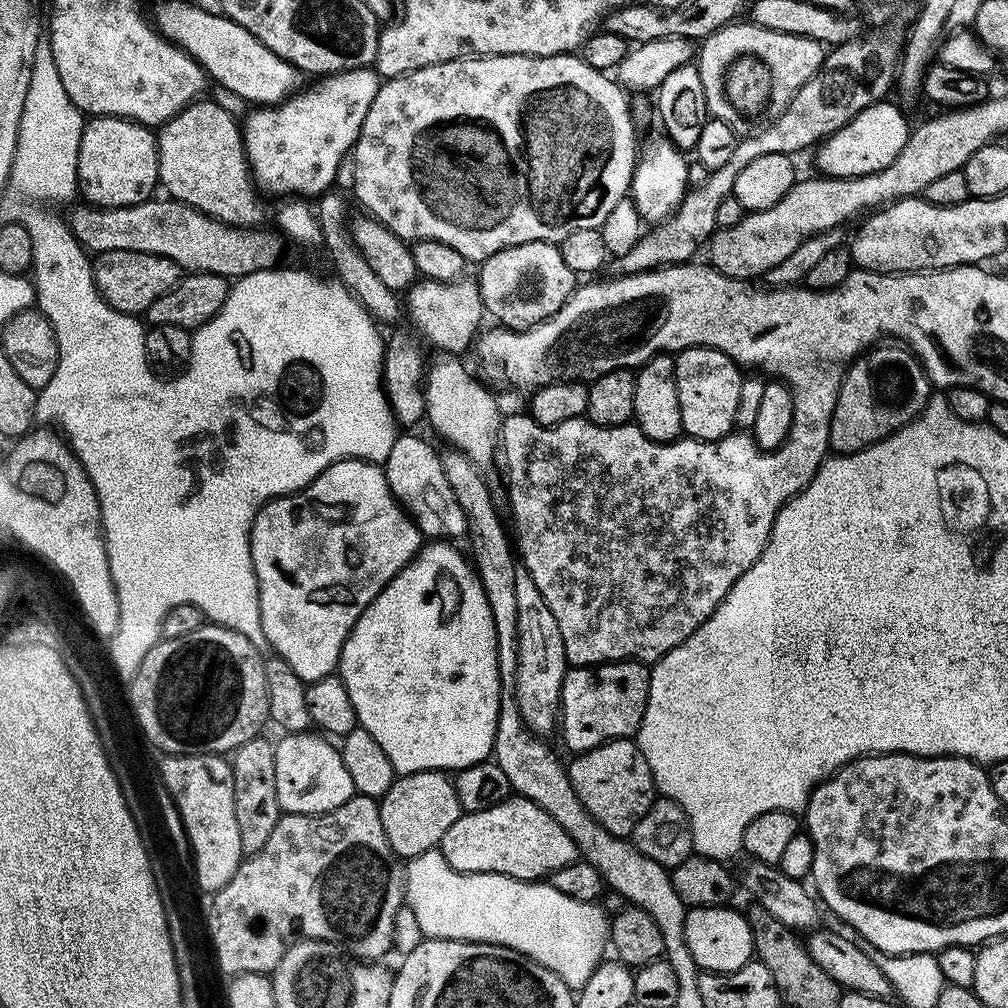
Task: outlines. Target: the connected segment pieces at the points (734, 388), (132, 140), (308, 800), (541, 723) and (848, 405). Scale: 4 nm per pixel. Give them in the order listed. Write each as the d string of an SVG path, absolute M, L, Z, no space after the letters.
M685 348L674 360L681 429L693 440L715 442L736 428L741 369L716 348Z
M98 116L84 125L78 150L79 187L85 201L103 209L132 207L153 195L160 178L160 159L156 153L157 133L151 127L122 116Z
M311 731L284 734L274 744L276 793L281 809L288 814L297 812L303 816L317 816L342 806L356 792L340 757L339 747L323 735L312 735Z
M517 571L514 578L514 602L518 618L514 677L516 709L532 732L555 733L560 714L562 682L570 667L566 650L562 646L562 633L558 631L558 622L554 622L554 614L550 614L550 606L546 606L546 598L542 598L538 586L534 586L534 578L530 578L526 571Z
M884 342L879 346L869 347L848 365L848 373L844 376L830 422L831 451L833 453L836 451L836 454L861 452L868 445L877 444L879 440L892 436L899 428L904 428L912 423L924 411L933 392L934 385L929 380L928 373L924 371L920 357L911 348L900 342Z

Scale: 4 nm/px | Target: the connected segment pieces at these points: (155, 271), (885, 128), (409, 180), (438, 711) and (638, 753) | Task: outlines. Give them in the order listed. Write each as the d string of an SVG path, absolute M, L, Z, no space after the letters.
M114 249L109 252L99 253L92 260L92 277L96 283L96 289L102 294L102 298L110 308L117 308L120 312L129 314L144 314L157 303L159 296L164 296L176 284L178 269L171 260L165 256L155 256L145 252L131 252L128 249Z
M877 102L862 110L815 149L816 164L824 176L874 174L878 170L886 170L886 166L898 158L902 146L906 146L910 123L894 105L888 103Z
M475 54L465 55L463 58L447 60L434 66L426 66L422 70L407 72L405 76L393 76L381 83L378 94L374 94L374 102L366 113L366 122L362 122L360 136L356 139L354 157L356 156L356 180L360 183L360 189L356 192L356 200L365 208L369 217L380 221L384 227L392 231L393 235L399 236L405 242L413 242L419 236L425 236L428 240L437 240L445 249L457 252L464 260L476 260L482 262L487 256L493 256L498 250L509 248L515 244L538 242L539 240L559 242L566 238L566 234L574 234L574 230L600 229L606 222L610 210L618 206L618 202L629 195L632 182L632 169L637 161L636 128L632 125L632 112L628 109L629 93L616 83L615 79L607 71L590 66L584 61L583 55L565 54L562 56L477 56Z
M428 542L417 552L416 557L380 593L362 610L358 622L350 630L346 642L340 651L338 675L344 683L346 694L354 706L354 714L359 727L364 728L374 742L382 748L386 758L397 773L431 772L433 770L459 770L472 764L487 761L492 756L492 743L496 737L496 723L500 717L500 697L502 677L496 657L496 627L480 578L476 575L469 557L464 556L452 542Z
M632 738L610 740L588 752L573 755L571 759L572 765L569 763L566 768L568 780L584 809L610 834L631 837L634 826L658 796L639 743Z

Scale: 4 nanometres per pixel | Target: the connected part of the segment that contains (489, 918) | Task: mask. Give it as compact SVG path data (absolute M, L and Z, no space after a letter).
M438 850L423 852L417 856L411 857L409 868L404 872L404 890L406 893L406 908L412 911L412 916L416 919L418 927L424 931L425 937L434 940L463 940L473 944L487 944L495 946L501 944L501 949L511 950L513 953L519 954L521 957L527 958L529 961L535 962L543 967L549 968L555 972L557 976L563 980L567 988L578 990L590 978L590 974L594 974L594 970L605 959L606 949L610 944L610 920L605 916L603 907L599 903L580 904L574 898L570 898L566 894L562 894L558 890L554 890L550 882L529 882L527 880L515 880L509 876L502 874L490 874L489 872L456 872L449 868L444 856Z

